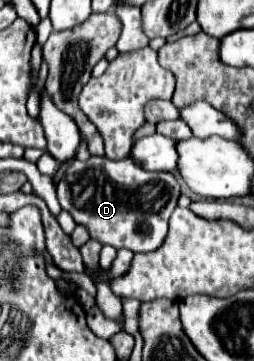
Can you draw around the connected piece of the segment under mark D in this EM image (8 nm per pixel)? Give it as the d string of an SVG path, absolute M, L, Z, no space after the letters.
M90 156L88 160L72 160L68 170L58 182L58 200L64 210L72 214L76 224L84 224L90 236L100 244L114 248L128 248L132 252L150 252L160 246L168 232L168 218L176 208L180 196L180 184L172 172L148 172L128 156L128 160L108 160L106 156Z

